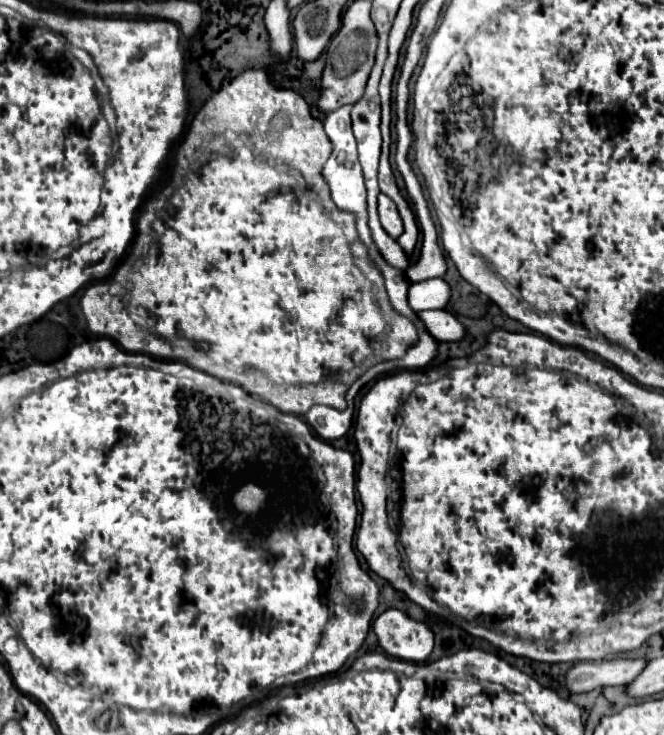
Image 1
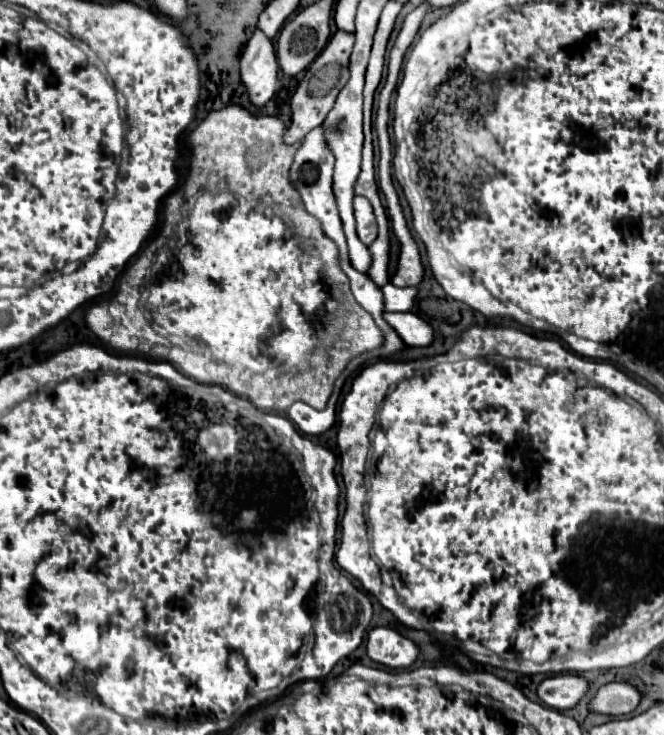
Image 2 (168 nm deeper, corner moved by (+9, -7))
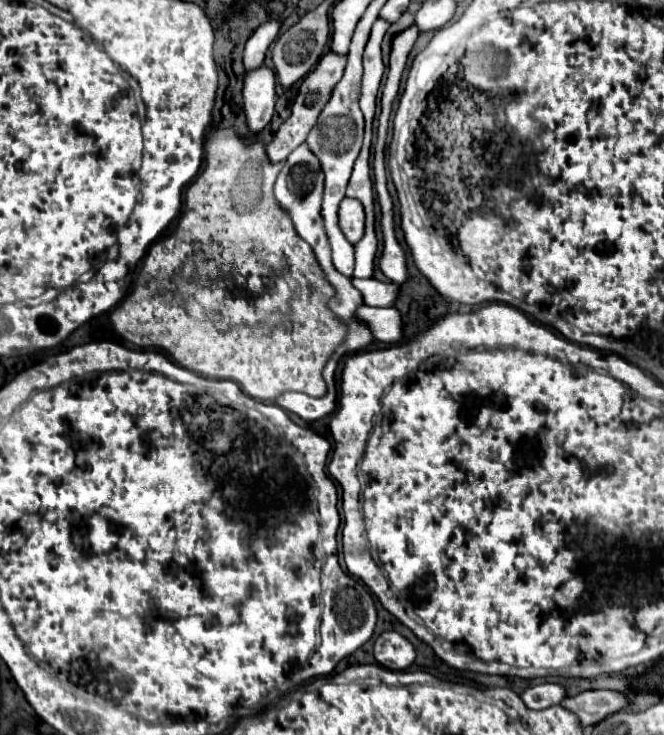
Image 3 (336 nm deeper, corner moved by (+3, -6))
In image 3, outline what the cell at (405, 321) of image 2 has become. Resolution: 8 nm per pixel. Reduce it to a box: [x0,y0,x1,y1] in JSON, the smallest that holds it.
[358,305,404,343]

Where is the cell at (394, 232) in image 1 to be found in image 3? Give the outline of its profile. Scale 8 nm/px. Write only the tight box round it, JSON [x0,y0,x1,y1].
[340,197,364,243]

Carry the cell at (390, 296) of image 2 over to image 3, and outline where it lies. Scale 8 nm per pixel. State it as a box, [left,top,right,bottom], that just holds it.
[352,279,400,307]

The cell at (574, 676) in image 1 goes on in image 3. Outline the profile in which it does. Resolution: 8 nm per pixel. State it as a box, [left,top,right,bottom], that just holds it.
[522,683,566,709]

